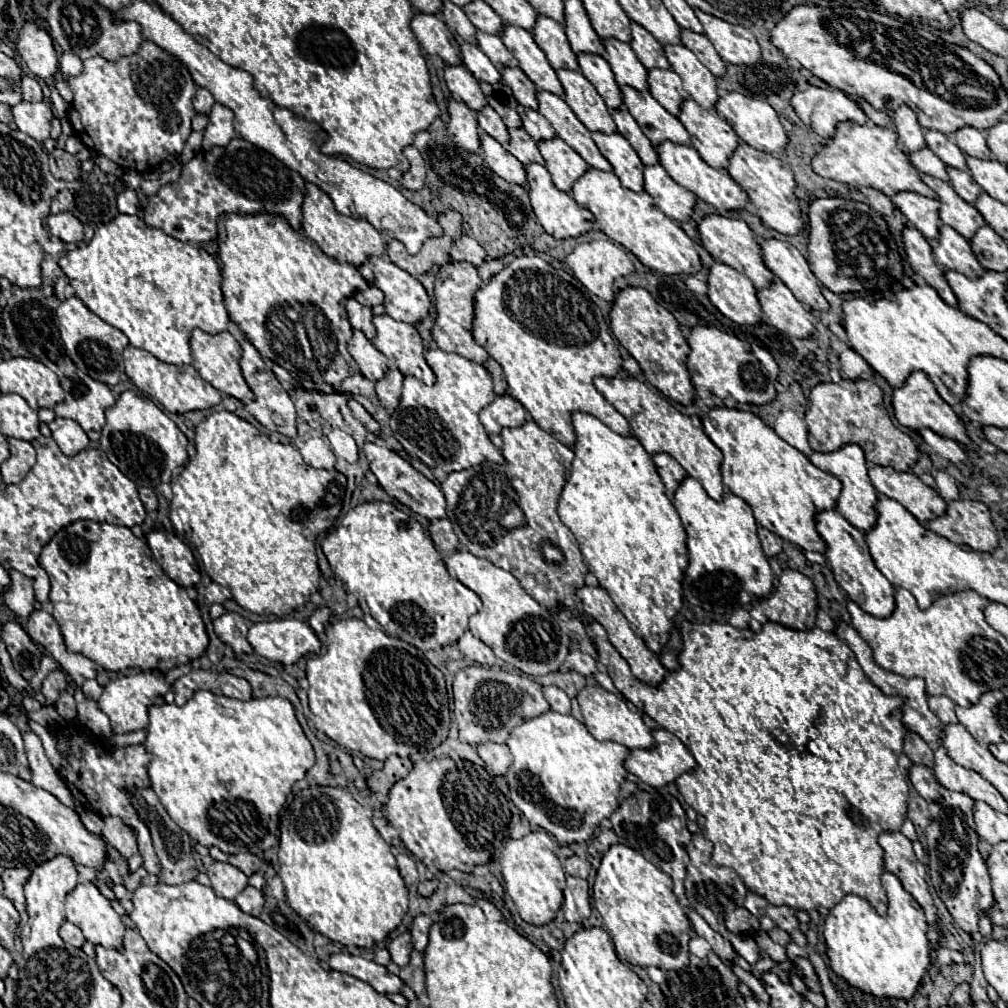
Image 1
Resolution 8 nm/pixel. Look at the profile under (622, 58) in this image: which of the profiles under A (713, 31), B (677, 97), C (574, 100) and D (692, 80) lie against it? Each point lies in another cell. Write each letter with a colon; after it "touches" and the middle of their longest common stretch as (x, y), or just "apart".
A: apart
B: touches (647, 80)
C: apart
D: apart

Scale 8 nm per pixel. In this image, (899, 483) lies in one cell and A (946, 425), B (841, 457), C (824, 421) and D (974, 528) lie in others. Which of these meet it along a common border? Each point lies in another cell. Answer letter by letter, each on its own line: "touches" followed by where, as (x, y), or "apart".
A: apart
B: touches (871, 481)
C: touches (889, 465)
D: touches (939, 516)

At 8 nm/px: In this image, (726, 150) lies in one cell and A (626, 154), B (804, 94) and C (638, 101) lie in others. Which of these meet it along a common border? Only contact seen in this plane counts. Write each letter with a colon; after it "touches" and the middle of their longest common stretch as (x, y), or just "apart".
A: apart
B: apart
C: touches (685, 129)

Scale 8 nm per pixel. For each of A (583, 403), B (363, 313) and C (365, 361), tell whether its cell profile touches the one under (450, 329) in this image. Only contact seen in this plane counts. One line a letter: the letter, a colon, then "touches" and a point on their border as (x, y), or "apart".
A: touches (473, 321)
B: apart
C: apart

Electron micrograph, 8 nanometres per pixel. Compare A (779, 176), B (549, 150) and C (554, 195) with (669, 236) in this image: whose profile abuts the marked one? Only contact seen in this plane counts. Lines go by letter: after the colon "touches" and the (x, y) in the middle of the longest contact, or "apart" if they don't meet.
A: apart
B: touches (577, 179)
C: touches (584, 207)

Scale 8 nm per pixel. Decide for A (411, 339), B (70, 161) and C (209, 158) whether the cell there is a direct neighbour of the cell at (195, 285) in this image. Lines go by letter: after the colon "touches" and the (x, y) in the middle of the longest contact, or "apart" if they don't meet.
A: apart
B: apart
C: touches (169, 234)

